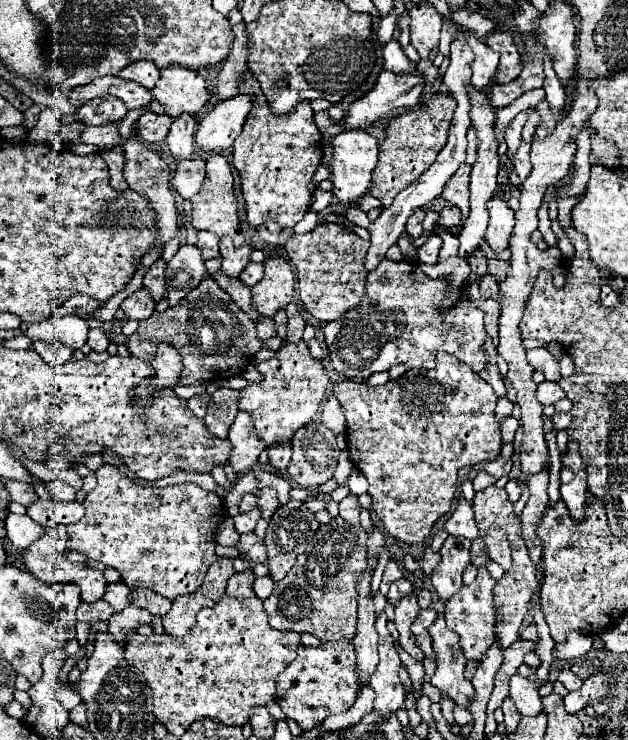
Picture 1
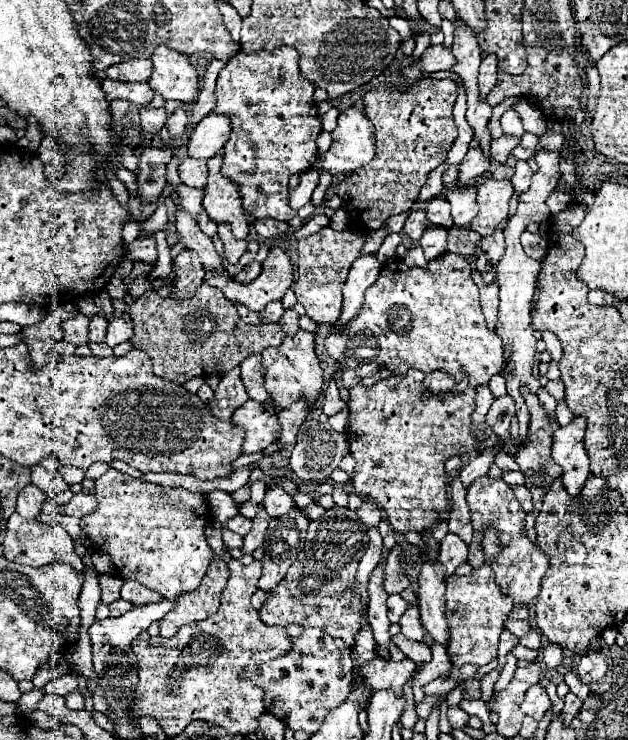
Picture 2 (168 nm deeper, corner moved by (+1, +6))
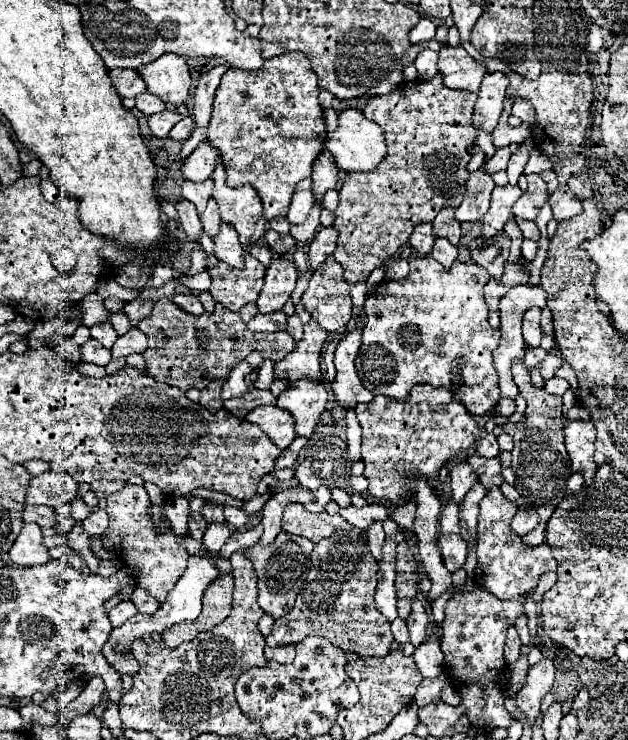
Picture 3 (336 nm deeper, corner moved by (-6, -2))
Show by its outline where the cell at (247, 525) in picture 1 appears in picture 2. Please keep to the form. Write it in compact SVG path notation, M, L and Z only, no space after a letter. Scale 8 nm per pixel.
M236 514L232 520L228 520L226 528L230 528L232 532L236 532L236 534L240 534L240 536L246 536L246 534L250 532L250 528L252 528L252 520L244 518L242 514Z

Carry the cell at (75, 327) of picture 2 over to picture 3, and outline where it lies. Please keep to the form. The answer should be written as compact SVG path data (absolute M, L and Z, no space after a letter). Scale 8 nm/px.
M91 338L87 344L81 346L81 358L83 358L83 362L89 362L89 364L107 366L111 362L111 352L107 348L103 348L97 340Z

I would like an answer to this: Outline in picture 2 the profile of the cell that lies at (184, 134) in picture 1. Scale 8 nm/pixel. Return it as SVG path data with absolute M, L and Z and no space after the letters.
M176 108L176 112L168 118L168 130L174 138L182 138L186 136L186 130L188 130L190 122L188 122L188 114L184 108Z

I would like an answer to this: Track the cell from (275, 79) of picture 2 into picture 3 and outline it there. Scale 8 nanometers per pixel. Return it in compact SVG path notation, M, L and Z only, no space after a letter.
M285 52L281 56L269 58L263 62L259 70L245 72L239 68L231 68L223 74L221 84L215 90L213 114L207 128L209 140L223 156L227 184L231 188L251 184L261 196L263 214L267 220L287 216L297 182L311 176L313 162L323 150L327 130L323 120L323 108L317 102L317 94L319 94L317 76L311 70L309 58L301 52Z

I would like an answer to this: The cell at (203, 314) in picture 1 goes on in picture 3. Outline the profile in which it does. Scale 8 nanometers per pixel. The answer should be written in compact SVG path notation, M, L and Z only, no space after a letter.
M161 298L155 302L151 316L139 322L139 330L145 332L149 346L143 352L145 370L157 382L165 382L169 386L187 392L191 388L203 390L211 380L229 378L233 366L253 350L265 354L267 360L277 362L283 360L295 348L295 340L287 332L251 332L241 316L221 304L217 304L215 312L203 316L191 316L183 312L179 306Z

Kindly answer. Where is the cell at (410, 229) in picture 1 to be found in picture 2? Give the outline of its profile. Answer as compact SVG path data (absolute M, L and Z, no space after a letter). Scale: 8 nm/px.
M412 210L408 214L406 224L404 224L404 234L408 234L414 240L420 240L420 236L422 236L422 232L424 232L426 226L428 226L426 212L424 210Z

